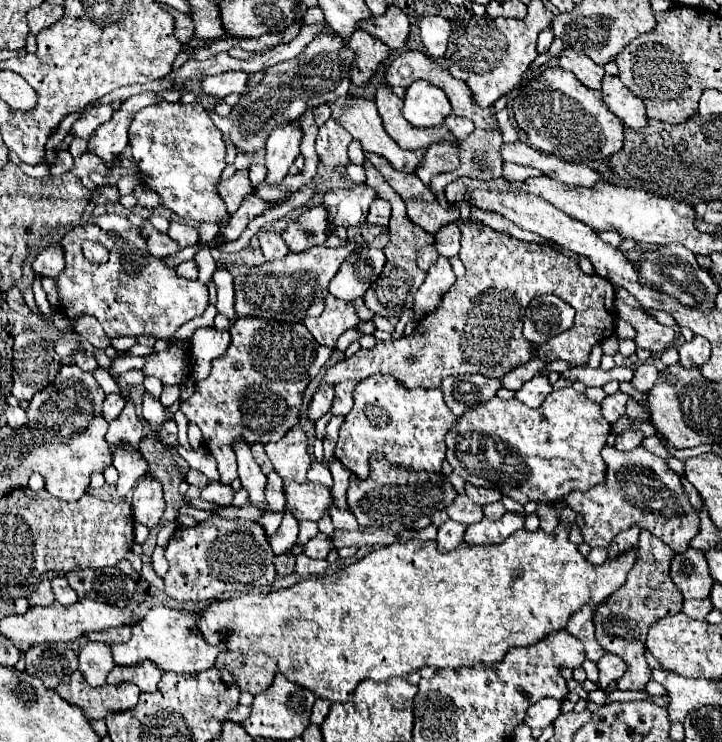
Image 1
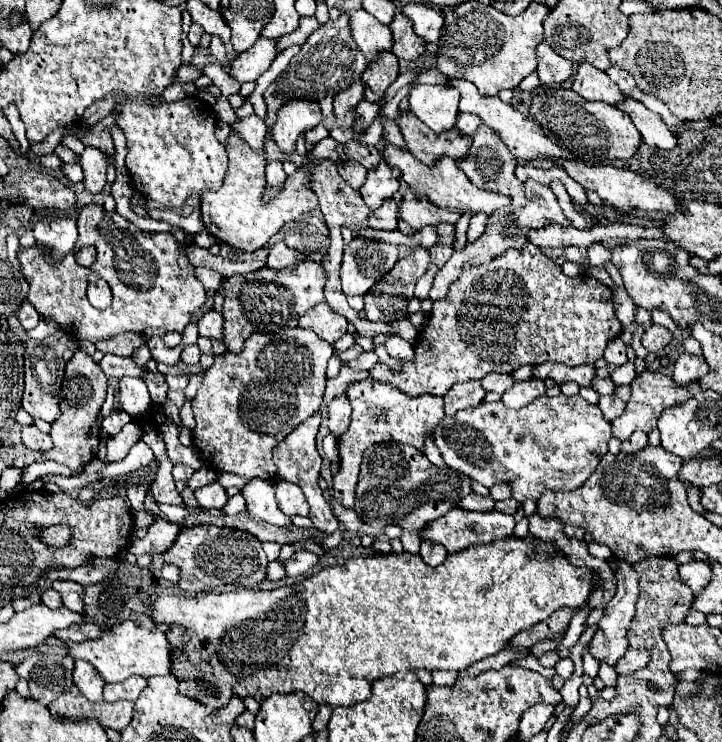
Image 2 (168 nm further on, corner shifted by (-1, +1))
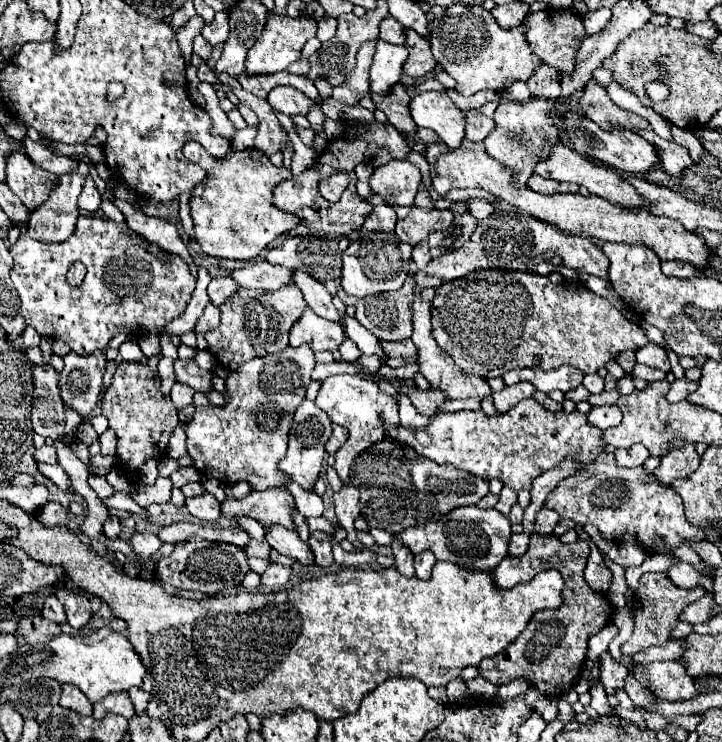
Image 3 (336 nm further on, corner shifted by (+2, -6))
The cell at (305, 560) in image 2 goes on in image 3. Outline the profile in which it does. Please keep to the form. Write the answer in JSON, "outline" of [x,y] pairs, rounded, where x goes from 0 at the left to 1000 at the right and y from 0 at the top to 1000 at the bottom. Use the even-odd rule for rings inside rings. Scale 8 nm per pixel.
{"outline":[[[374,759],[371,767],[363,772],[363,788],[368,788],[368,791],[391,791],[391,788],[396,788],[402,783],[402,778],[404,778],[402,764]]]}

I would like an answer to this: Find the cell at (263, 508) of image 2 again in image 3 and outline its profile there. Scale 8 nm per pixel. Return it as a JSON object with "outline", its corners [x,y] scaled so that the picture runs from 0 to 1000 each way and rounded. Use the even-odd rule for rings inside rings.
{"outline":[[[388,708],[368,710],[368,729],[391,748],[407,751],[407,753],[413,753],[421,761],[432,761],[435,759],[429,737],[416,729],[410,716],[402,716],[402,713],[388,710]]]}

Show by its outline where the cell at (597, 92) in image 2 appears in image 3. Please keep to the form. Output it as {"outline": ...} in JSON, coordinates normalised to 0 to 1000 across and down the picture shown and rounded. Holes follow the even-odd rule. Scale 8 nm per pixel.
{"outline":[[[814,109],[806,131],[801,136],[803,150],[817,158],[823,166],[828,166],[834,174],[842,174],[845,168],[859,168],[867,174],[886,174],[886,171],[900,171],[895,160],[889,160],[886,155],[867,150],[861,144],[856,144],[845,128],[839,125],[839,120],[828,117],[823,109]]]}

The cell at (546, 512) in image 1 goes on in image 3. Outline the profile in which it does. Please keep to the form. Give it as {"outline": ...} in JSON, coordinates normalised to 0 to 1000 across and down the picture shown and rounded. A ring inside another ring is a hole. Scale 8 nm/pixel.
{"outline":[[[831,611],[814,632],[778,646],[753,681],[778,699],[792,699],[798,708],[825,708],[842,732],[874,732],[895,740],[909,740],[911,732],[918,732],[922,740],[932,740],[978,726],[970,710],[953,705],[936,662],[909,651],[906,637],[898,637],[892,629],[853,629],[848,611]]]}

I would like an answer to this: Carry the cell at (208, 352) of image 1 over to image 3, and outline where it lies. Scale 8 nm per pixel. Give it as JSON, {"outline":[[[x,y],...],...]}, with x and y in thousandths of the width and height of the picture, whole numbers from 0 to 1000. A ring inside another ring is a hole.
{"outline":[[[288,408],[285,416],[283,416],[283,422],[280,422],[280,427],[274,430],[269,446],[271,446],[274,451],[285,451],[294,441],[302,441],[302,435],[305,435],[305,419],[302,419],[302,414],[296,414],[294,408]]]}

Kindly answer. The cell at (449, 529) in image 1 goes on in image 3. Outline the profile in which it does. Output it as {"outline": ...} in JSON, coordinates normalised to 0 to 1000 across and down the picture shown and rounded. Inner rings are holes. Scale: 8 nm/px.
{"outline":[[[587,743],[584,748],[573,751],[573,764],[576,764],[576,778],[582,780],[593,780],[598,772],[598,764],[604,759],[604,751],[596,743]]]}

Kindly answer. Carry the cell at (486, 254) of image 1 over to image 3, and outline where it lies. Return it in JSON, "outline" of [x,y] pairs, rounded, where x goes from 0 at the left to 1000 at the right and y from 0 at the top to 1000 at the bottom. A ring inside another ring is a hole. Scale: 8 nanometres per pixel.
{"outline":[[[704,363],[659,365],[607,387],[598,406],[598,454],[643,503],[670,511],[695,508],[698,503],[723,495],[748,495],[759,500],[776,492],[801,495],[814,505],[825,503],[856,476],[867,470],[881,473],[898,462],[884,435],[870,433],[842,403],[820,395],[806,379],[787,376],[770,384],[753,371]]]}

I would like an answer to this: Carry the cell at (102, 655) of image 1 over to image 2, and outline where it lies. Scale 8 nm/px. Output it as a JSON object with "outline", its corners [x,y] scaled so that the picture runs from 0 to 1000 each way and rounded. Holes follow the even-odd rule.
{"outline":[[[109,889],[104,892],[101,900],[101,922],[109,927],[109,933],[123,943],[123,946],[137,946],[140,943],[140,930],[145,925],[145,919],[137,919],[132,911],[132,903],[126,900],[126,895]]]}

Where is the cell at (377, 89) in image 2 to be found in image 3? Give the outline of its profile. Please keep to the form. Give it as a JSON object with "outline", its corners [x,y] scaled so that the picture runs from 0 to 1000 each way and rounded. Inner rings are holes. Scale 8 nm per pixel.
{"outline":[[[548,112],[548,117],[543,117],[543,123],[537,123],[537,128],[521,128],[521,125],[512,125],[512,128],[515,128],[518,144],[526,147],[537,158],[537,166],[543,166],[554,177],[554,182],[560,182],[562,193],[573,204],[584,206],[587,193],[582,193],[582,187],[576,185],[576,168],[568,158],[568,147],[565,147],[568,128],[562,125],[560,115]]]}

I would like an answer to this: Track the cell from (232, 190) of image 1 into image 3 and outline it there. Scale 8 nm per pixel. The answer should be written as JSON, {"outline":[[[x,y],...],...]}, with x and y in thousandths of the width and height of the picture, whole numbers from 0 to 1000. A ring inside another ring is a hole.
{"outline":[[[266,190],[253,197],[252,205],[262,217],[274,220],[288,233],[283,260],[263,268],[271,325],[280,330],[283,341],[307,349],[352,349],[377,322],[416,301],[416,292],[388,284],[377,274],[377,255],[391,244],[404,241],[402,228],[380,225],[363,204],[319,201],[302,214]]]}

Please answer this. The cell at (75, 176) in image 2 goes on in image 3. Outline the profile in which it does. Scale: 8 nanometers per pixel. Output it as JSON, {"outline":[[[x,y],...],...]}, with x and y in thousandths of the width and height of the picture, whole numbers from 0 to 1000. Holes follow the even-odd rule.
{"outline":[[[25,204],[8,209],[8,247],[42,284],[66,268],[72,252],[78,252],[78,241],[75,233],[44,220]]]}

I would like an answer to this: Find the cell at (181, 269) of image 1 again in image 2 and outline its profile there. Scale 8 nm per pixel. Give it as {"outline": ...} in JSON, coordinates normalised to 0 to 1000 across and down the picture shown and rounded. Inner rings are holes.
{"outline":[[[273,361],[270,364],[270,372],[278,377],[278,383],[287,388],[287,391],[306,391],[306,380],[309,380],[309,372],[303,367],[295,367],[289,361]]]}

